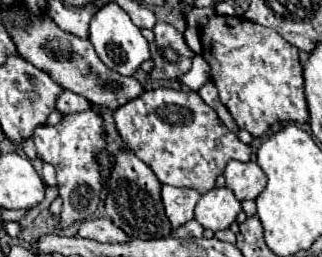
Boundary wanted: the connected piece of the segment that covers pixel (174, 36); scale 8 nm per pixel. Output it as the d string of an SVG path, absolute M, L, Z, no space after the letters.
M158 22L154 26L156 40L152 42L152 60L156 68L152 70L152 78L180 78L186 70L190 70L194 52L188 48L184 34L166 22Z

